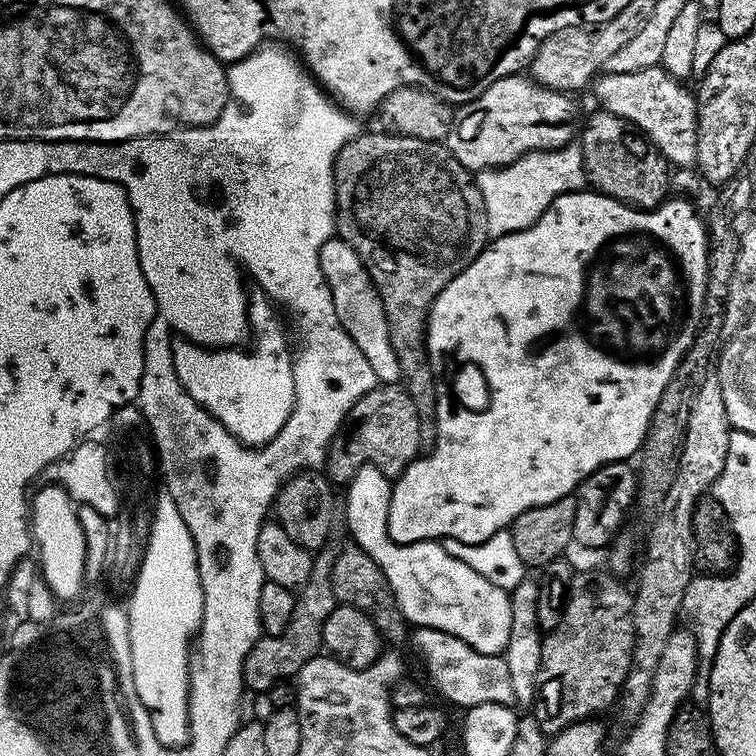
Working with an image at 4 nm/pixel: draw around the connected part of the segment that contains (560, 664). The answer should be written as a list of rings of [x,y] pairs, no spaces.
[[[608,570],[577,571],[572,577],[572,585],[568,587],[568,599],[564,601],[564,613],[558,626],[554,626],[554,630],[543,637],[534,715],[538,726],[542,726],[546,734],[561,732],[566,726],[589,719],[593,714],[600,714],[596,712],[603,708],[611,709],[617,703],[626,674],[632,669],[632,651],[636,637],[632,617],[633,593],[629,585],[627,588],[620,580],[623,579],[619,575]]]

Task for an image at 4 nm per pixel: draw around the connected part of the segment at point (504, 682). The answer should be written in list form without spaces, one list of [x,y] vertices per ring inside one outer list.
[[[416,628],[410,640],[416,643],[424,668],[432,684],[452,704],[506,704],[514,701],[514,686],[510,686],[510,670],[506,670],[503,655],[491,656],[471,648],[462,638],[433,628]]]

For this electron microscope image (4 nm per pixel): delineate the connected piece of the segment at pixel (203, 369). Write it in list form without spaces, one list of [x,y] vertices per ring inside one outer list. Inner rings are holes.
[[[253,287],[249,291],[248,323],[254,342],[252,350],[211,349],[198,342],[194,344],[180,339],[172,346],[175,373],[183,388],[222,422],[232,436],[247,446],[272,438],[291,408],[294,358],[273,309],[271,299],[261,288]]]

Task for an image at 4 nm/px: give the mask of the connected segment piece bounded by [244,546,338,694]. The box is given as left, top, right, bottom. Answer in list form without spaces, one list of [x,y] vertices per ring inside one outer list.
[[[325,546],[315,553],[310,578],[304,588],[299,589],[294,606],[294,618],[290,618],[290,626],[280,636],[261,635],[256,645],[246,654],[244,663],[244,686],[257,694],[266,694],[279,680],[294,678],[314,658],[322,648],[322,626],[326,626],[326,618],[337,606],[337,598],[332,589],[332,567],[336,561],[337,549]]]

